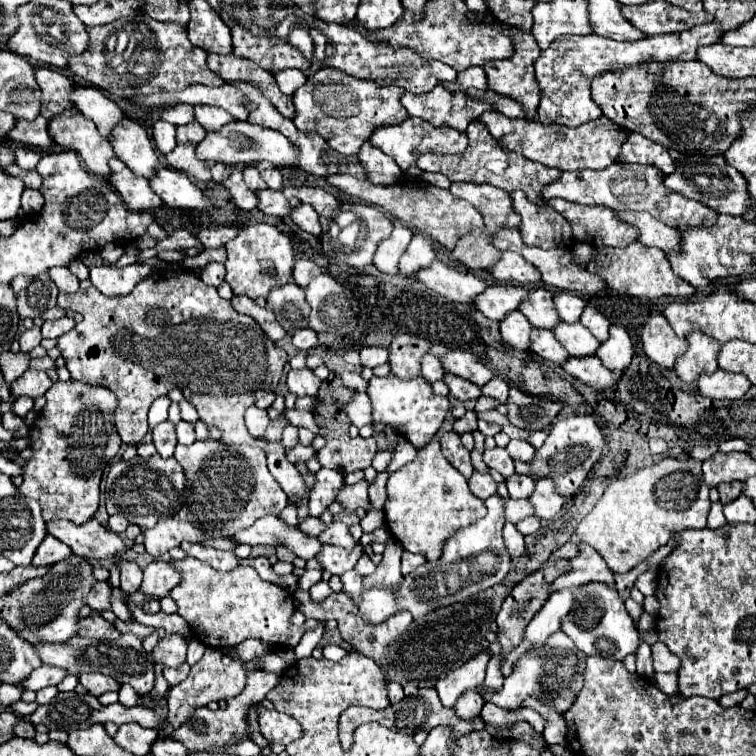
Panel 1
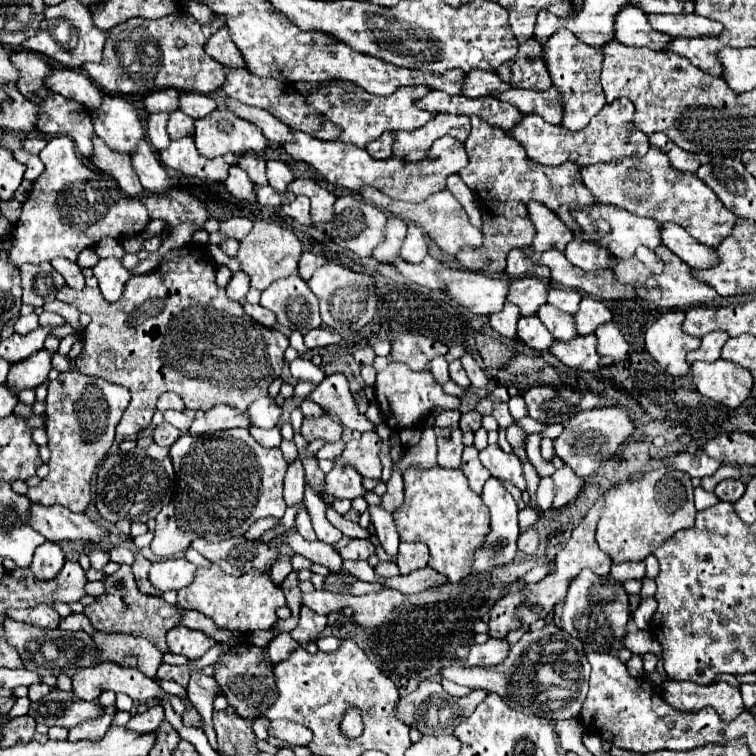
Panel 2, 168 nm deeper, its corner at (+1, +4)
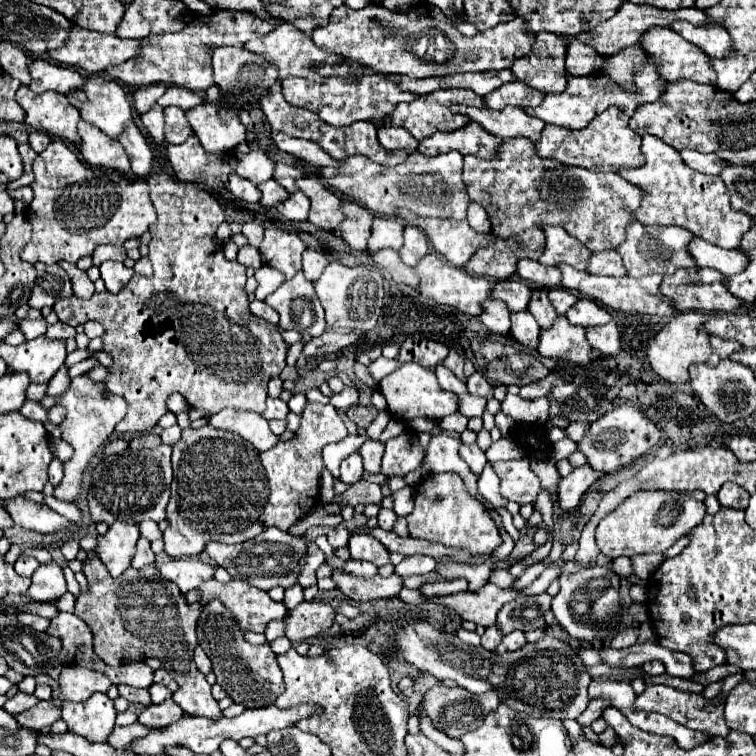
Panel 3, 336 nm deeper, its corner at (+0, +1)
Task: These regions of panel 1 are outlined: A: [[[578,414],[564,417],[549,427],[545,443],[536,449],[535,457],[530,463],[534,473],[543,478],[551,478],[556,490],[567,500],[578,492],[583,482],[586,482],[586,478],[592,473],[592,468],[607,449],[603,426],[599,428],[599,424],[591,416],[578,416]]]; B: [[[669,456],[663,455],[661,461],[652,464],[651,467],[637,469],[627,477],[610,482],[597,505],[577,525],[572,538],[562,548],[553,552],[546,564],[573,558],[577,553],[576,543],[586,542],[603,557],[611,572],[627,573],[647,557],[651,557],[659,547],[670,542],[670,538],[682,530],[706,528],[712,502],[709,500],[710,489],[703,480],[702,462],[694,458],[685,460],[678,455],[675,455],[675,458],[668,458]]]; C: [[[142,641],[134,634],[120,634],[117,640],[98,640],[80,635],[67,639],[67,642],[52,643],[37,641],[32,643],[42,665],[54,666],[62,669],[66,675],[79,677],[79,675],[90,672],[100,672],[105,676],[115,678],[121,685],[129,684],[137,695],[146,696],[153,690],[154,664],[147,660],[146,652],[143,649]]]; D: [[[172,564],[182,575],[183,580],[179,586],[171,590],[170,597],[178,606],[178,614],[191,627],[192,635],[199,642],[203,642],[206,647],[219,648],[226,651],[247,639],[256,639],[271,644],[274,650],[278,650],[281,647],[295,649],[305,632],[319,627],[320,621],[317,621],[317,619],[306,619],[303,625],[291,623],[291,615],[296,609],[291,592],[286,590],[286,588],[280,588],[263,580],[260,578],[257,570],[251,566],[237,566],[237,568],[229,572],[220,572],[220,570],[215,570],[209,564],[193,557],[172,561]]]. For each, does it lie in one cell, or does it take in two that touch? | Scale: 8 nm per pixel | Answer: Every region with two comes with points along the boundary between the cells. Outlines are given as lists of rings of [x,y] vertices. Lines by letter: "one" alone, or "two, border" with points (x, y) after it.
A: one
B: one
C: one
D: one

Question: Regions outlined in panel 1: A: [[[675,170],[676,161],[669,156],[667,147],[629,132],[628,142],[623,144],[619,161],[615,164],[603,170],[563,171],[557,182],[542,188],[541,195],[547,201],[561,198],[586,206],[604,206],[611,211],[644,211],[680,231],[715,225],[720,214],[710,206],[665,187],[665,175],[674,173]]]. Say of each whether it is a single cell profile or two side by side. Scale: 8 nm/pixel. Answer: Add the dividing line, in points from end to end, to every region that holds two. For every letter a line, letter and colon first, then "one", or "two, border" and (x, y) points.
A: two, border (619, 161), (654, 165), (665, 174)

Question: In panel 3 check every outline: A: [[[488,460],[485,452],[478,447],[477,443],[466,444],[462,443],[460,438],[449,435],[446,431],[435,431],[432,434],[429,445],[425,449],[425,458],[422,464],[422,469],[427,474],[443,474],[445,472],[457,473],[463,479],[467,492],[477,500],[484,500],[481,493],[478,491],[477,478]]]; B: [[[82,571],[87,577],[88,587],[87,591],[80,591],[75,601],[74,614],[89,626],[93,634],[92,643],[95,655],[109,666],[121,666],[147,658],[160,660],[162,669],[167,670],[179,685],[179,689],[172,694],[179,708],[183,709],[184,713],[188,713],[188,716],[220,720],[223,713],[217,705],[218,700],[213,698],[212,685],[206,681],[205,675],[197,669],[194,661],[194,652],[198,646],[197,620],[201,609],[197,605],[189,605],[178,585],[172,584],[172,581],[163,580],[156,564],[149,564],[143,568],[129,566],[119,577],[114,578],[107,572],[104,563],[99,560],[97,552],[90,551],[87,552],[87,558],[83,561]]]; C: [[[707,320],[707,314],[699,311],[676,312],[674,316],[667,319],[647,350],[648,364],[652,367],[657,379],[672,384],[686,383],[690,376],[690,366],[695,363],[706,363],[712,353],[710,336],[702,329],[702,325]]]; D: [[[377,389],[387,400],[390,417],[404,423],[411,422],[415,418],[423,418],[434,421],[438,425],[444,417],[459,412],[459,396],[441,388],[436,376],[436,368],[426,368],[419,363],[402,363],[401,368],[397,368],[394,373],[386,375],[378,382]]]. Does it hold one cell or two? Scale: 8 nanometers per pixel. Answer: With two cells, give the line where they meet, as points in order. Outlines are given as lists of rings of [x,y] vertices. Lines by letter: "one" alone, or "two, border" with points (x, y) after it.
A: two, border (461, 442), (458, 447), (458, 455), (477, 476)
B: one
C: one
D: one

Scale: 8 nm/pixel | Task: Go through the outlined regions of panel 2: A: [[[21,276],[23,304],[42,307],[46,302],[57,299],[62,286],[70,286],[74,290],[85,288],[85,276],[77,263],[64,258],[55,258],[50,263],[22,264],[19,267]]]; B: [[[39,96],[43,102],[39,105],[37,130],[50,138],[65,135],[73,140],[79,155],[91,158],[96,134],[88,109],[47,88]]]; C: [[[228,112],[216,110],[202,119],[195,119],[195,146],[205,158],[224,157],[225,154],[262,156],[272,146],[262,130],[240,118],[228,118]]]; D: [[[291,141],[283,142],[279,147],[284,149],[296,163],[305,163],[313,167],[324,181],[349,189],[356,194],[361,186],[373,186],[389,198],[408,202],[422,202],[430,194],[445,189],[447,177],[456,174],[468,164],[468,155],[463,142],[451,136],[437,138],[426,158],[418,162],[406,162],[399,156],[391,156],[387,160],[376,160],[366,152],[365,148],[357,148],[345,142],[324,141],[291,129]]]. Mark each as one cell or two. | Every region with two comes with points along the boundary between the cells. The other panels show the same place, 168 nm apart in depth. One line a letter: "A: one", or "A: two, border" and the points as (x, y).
A: two, border (48, 263), (60, 274), (66, 284)
B: one
C: one
D: one

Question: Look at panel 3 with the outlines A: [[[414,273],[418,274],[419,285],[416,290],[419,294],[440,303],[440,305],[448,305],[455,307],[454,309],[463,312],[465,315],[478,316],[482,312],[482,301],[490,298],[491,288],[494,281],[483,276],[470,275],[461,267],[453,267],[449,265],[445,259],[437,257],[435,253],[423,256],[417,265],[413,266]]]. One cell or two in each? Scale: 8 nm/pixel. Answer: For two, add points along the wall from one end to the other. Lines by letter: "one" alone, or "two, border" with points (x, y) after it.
A: one

